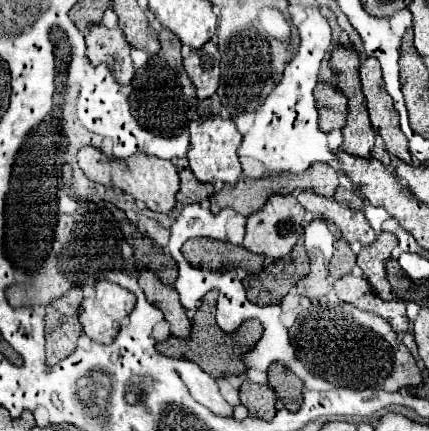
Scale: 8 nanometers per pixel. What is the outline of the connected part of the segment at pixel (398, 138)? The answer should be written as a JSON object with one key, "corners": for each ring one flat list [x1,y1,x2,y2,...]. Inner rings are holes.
{"corners":[[367,58,361,64,359,72,361,72,363,94,367,100,367,110,371,116,373,130,385,140,389,154,397,156,403,162,411,162,411,150,409,150,405,134,401,132,397,110,393,106,393,100,389,100,389,94,385,92,385,86,383,86,381,66,377,64,377,60]]}

